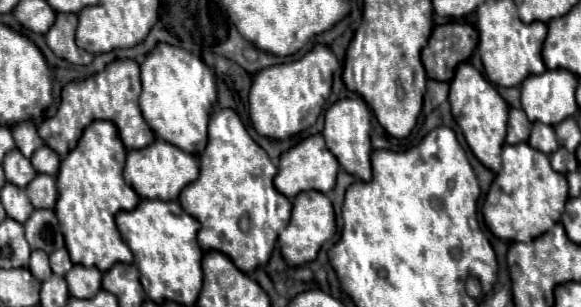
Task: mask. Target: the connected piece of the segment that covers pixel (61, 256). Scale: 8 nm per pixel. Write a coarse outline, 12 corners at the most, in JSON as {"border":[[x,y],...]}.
{"border":[[66,249],[50,255],[50,267],[56,275],[66,275],[72,261]]}

